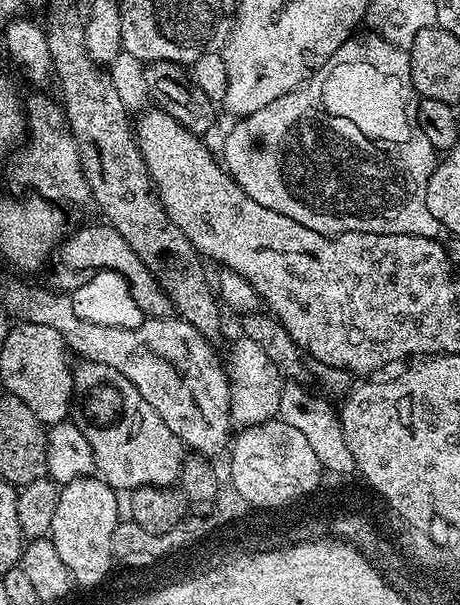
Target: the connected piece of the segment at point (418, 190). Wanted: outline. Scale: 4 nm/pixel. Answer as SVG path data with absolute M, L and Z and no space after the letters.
M375 35L349 37L325 65L307 83L292 92L274 99L274 103L266 103L258 111L249 113L247 117L237 120L236 126L228 133L224 141L223 164L242 191L254 199L254 203L262 203L270 211L278 211L278 215L286 215L294 219L294 223L302 223L302 227L310 227L310 231L318 231L325 235L337 233L389 233L390 235L414 235L415 237L439 238L442 226L426 207L426 187L430 183L430 175L438 164L438 150L432 146L430 139L422 135L422 127L418 127L416 118L416 102L418 94L410 79L410 63L408 54L401 46L391 45L386 39Z

